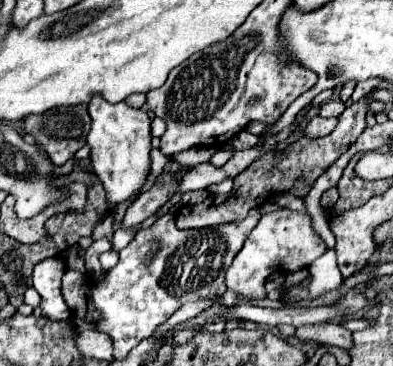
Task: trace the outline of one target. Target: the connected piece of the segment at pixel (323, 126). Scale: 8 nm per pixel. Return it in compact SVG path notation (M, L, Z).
M314 116L314 118L308 122L308 126L304 128L304 134L312 136L312 138L320 138L320 136L328 136L336 126L338 126L338 118Z

